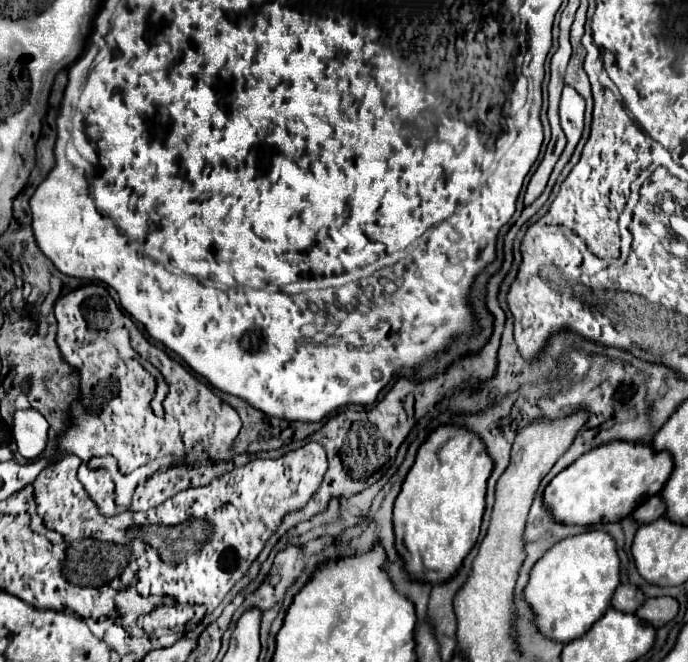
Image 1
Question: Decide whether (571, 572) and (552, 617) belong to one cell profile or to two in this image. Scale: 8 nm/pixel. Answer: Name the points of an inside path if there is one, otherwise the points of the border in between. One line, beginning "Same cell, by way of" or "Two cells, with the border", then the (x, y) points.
Same cell, by way of (556, 593)

